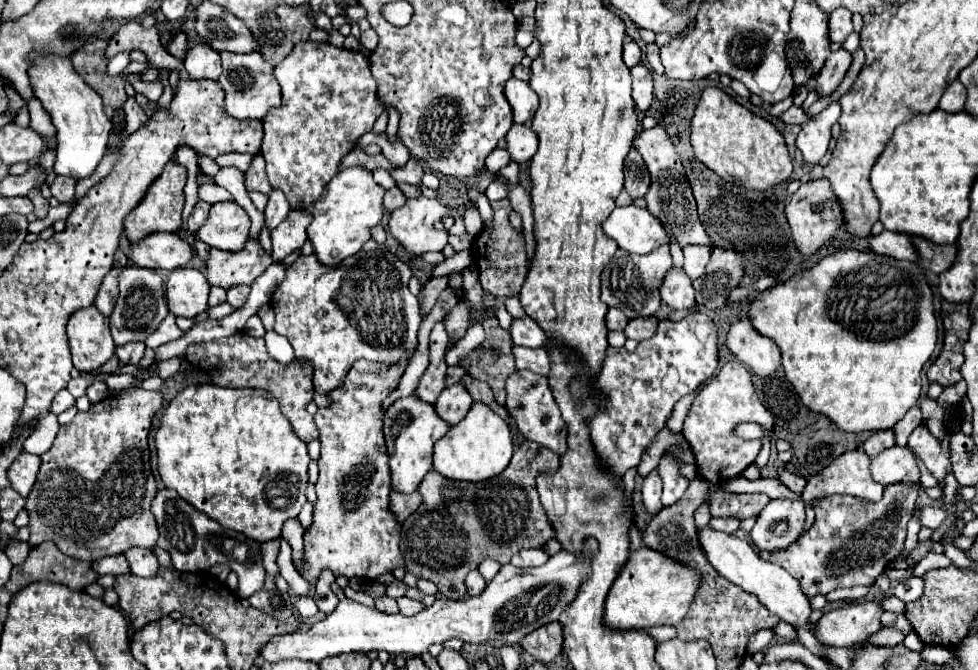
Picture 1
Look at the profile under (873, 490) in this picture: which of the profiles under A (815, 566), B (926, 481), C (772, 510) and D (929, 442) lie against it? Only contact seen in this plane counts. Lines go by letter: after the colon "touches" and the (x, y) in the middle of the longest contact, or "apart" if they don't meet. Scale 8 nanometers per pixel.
A: touches (842, 494)
B: apart
C: touches (804, 514)
D: apart

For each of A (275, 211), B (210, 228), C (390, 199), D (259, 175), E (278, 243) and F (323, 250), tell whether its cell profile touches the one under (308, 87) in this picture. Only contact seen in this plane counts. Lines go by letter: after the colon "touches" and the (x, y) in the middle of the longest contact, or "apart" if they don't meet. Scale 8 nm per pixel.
A: touches (285, 195)
B: apart
C: apart
D: touches (266, 169)
E: touches (301, 209)
F: touches (325, 188)

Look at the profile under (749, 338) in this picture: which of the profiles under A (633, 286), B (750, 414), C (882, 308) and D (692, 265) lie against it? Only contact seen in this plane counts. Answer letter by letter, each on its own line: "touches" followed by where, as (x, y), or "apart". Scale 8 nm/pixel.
A: apart
B: touches (742, 364)
C: touches (764, 335)
D: apart

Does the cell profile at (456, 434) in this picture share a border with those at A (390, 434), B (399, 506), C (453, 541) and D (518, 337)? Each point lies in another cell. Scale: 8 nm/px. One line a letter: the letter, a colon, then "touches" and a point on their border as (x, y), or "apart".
A: touches (433, 447)
B: apart
C: touches (475, 481)
D: apart

